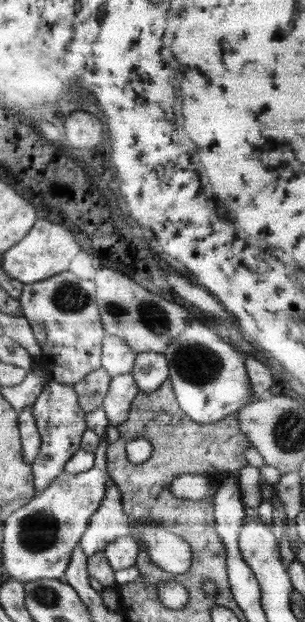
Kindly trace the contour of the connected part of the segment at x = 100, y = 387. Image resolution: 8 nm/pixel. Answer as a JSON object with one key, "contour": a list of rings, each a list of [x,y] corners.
{"contour":[[[102,369],[93,371],[72,386],[78,395],[78,403],[85,413],[102,407],[102,401],[110,387],[111,377]]]}

